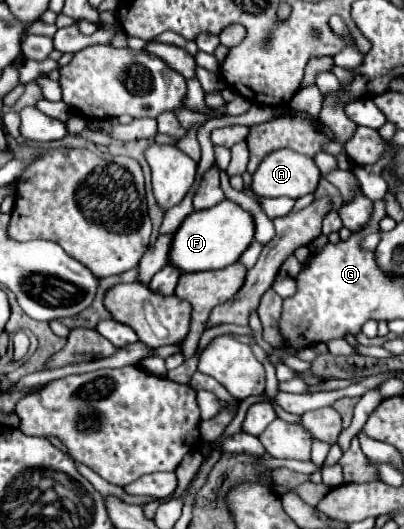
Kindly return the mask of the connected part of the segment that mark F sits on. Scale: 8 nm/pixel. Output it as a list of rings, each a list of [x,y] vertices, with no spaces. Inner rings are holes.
[[[224,198],[220,204],[216,204],[208,210],[192,212],[180,224],[180,228],[172,236],[172,244],[170,244],[170,252],[168,252],[168,264],[178,268],[182,274],[220,270],[224,266],[234,264],[252,240],[254,240],[252,216],[246,210],[242,210],[236,202]]]

